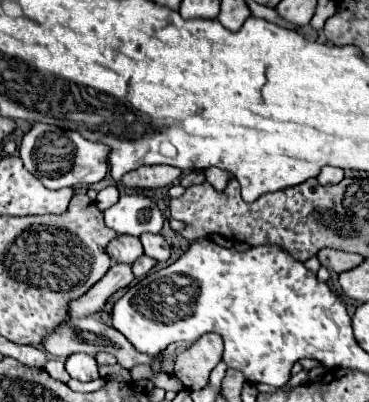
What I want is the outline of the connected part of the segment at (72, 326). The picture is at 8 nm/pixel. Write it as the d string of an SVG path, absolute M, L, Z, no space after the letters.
M84 317L84 319L72 319L72 321L64 321L60 325L56 325L52 329L50 335L46 335L42 339L42 349L54 357L68 357L70 353L86 353L86 355L96 355L100 351L112 353L118 359L118 365L122 365L124 369L130 369L134 365L150 365L150 357L142 357L142 353L138 353L128 341L126 337L122 337L122 333L118 333L114 327L108 327L100 321L96 321L94 317Z

